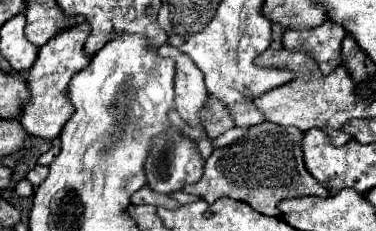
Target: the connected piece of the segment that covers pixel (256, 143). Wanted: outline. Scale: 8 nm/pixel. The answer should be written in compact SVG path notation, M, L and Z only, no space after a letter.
M264 121L240 137L236 143L214 149L206 161L204 177L194 185L184 185L184 193L198 195L200 199L214 203L220 197L230 197L248 203L254 211L262 215L280 215L278 203L290 197L328 197L328 191L306 171L302 159L302 137L304 133L296 127L280 127L276 123Z

